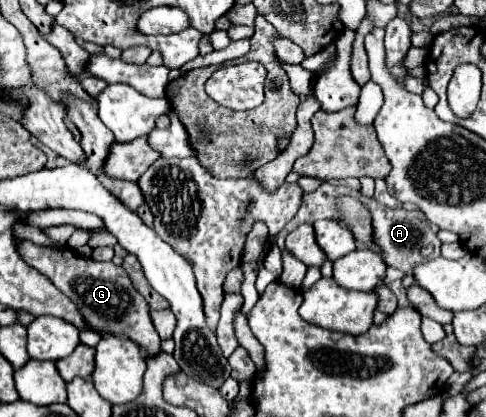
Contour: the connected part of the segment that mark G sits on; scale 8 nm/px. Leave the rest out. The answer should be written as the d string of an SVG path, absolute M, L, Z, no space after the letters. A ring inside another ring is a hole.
M16 241L16 251L22 259L26 259L26 263L34 269L38 269L40 273L44 273L58 291L62 291L82 313L86 325L96 331L98 335L118 335L118 337L128 337L134 343L138 343L140 347L146 349L146 357L156 357L160 353L160 337L154 329L154 325L150 323L150 309L148 303L142 299L142 295L134 289L130 277L126 275L126 271L122 267L116 267L112 261L100 263L94 259L82 259L74 249L56 249L56 247L42 247L36 245L32 241Z

